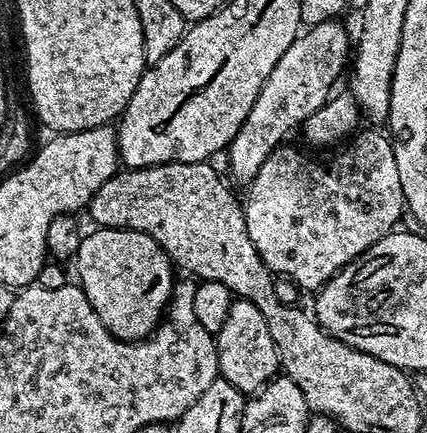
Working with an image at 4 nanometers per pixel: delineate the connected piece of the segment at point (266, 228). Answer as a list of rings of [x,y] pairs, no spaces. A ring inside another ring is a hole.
[[[357,131],[356,135],[351,137],[339,149],[337,156],[328,156],[323,160],[323,155],[313,154],[311,151],[299,152],[296,148],[288,148],[289,146],[281,146],[275,148],[270,154],[270,158],[266,158],[266,162],[262,162],[262,170],[258,170],[258,174],[254,178],[254,182],[247,185],[248,201],[243,201],[244,217],[246,218],[246,230],[250,234],[250,242],[254,242],[254,250],[258,250],[258,254],[262,258],[262,262],[266,262],[266,266],[277,277],[285,276],[290,278],[301,290],[319,290],[323,288],[324,283],[330,278],[334,278],[353,260],[366,250],[370,250],[370,246],[374,246],[383,236],[388,235],[397,227],[396,224],[400,220],[400,215],[405,215],[406,205],[404,203],[404,195],[402,194],[402,182],[398,178],[398,162],[394,158],[394,150],[392,149],[392,141],[387,135],[384,136],[380,132],[364,132]]]

